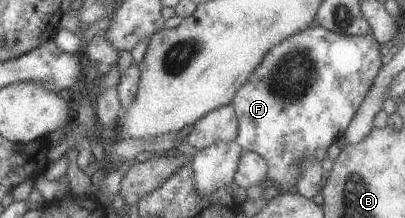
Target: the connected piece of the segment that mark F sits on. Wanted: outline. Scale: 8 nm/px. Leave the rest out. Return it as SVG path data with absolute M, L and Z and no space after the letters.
M320 25L308 27L302 31L302 33L295 33L294 35L290 35L290 37L285 37L278 45L274 45L274 47L268 49L268 53L264 53L260 65L257 65L256 69L248 75L248 81L245 81L244 85L234 93L234 97L229 104L235 111L237 121L237 136L235 141L242 147L242 150L257 153L258 156L266 161L267 183L276 183L282 191L285 191L287 188L295 186L296 181L298 181L298 161L322 160L324 155L326 155L328 145L333 141L337 141L342 136L342 133L344 133L344 130L348 127L348 123L350 123L350 120L354 117L356 109L358 109L358 106L362 103L365 93L368 93L368 89L370 89L370 85L372 85L372 80L380 69L381 54L382 51L378 47L378 43L372 33L347 36L328 31Z

